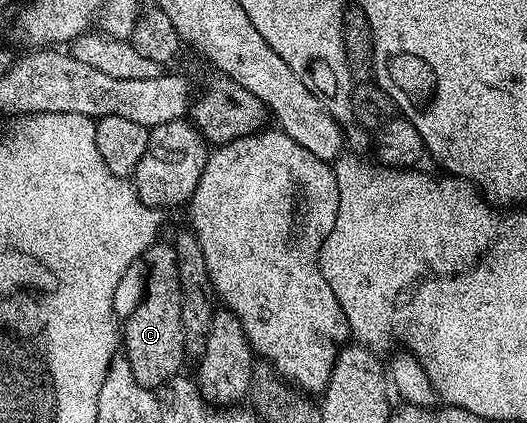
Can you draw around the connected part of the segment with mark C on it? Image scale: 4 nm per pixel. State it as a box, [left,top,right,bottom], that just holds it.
[124,241,188,388]

